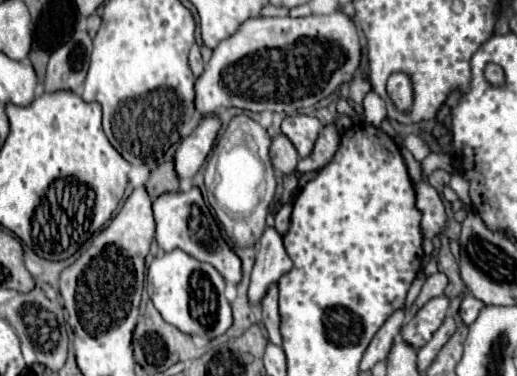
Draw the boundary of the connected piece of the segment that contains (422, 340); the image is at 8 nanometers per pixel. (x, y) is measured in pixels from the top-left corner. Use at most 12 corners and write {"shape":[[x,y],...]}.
{"shape":[[448,296],[426,302],[402,340],[422,348],[448,314]]}

